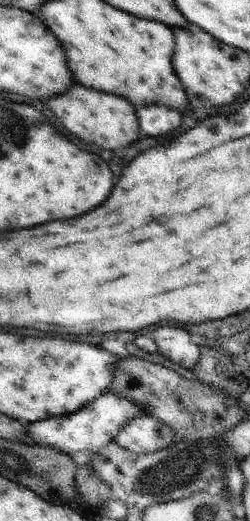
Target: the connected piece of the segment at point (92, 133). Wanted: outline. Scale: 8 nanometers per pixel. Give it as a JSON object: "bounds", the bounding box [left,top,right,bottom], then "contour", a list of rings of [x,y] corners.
{"bounds":[47,84,141,150],"contour":[[[75,84],[71,90],[67,91],[67,94],[51,98],[47,102],[47,106],[71,134],[75,134],[83,142],[95,144],[103,150],[127,148],[127,146],[131,146],[131,142],[137,142],[141,138],[141,128],[139,128],[139,122],[135,116],[135,108],[131,106],[131,102],[127,102],[119,96],[103,94],[103,92],[89,90],[83,85]]]}

